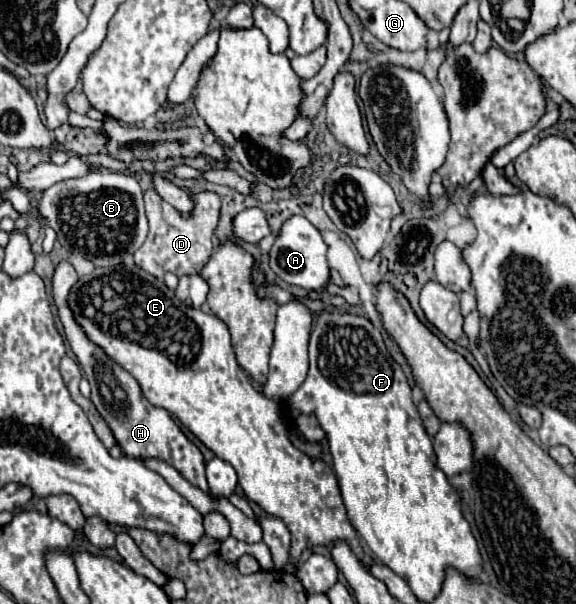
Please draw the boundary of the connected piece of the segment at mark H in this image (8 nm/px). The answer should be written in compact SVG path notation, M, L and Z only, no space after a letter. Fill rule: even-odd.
M61 262L53 276L53 298L59 308L59 318L65 326L71 348L73 348L73 352L91 384L91 402L95 404L97 412L107 422L109 430L113 432L117 444L121 446L123 456L129 456L135 460L161 458L163 462L171 464L177 472L181 472L181 476L185 480L189 480L193 486L209 492L207 478L205 478L205 460L203 460L201 450L193 442L187 440L187 436L181 432L181 428L177 426L177 422L171 418L171 414L167 410L155 408L155 406L151 406L151 410L149 410L147 400L143 398L137 380L127 370L123 370L117 362L107 358L99 346L89 342L85 332L81 330L81 326L73 320L73 312L67 306L67 296L69 296L69 288L77 282L77 278L79 276L77 276L75 268L69 262Z

